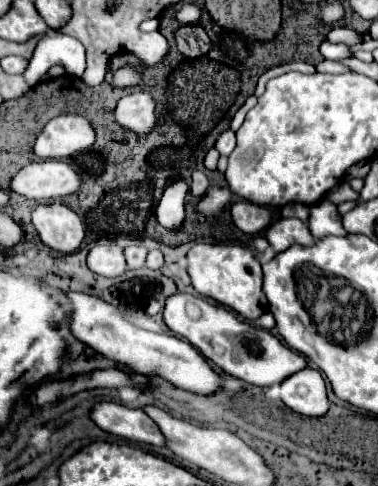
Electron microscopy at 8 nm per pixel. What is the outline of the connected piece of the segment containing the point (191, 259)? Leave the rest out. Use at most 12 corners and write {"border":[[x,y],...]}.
{"border":[[194,244],[198,294],[246,320],[268,310],[262,266],[240,244]]}

